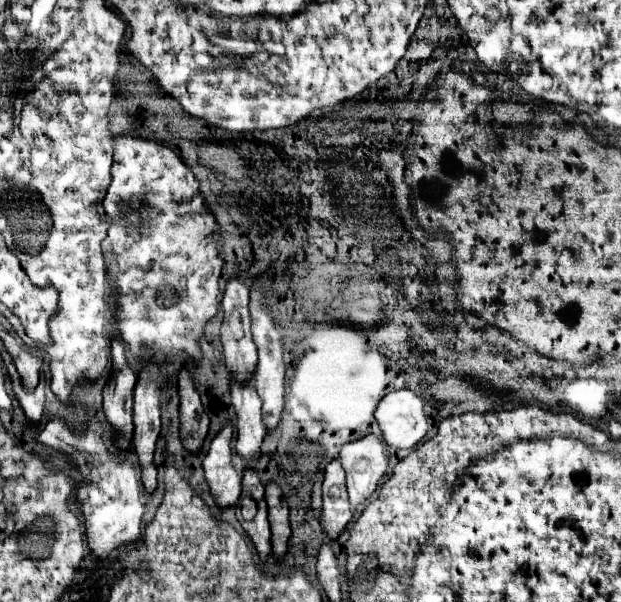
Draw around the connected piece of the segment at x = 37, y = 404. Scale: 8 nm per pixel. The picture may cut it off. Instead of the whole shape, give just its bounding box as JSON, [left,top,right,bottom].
[18,380,44,426]

